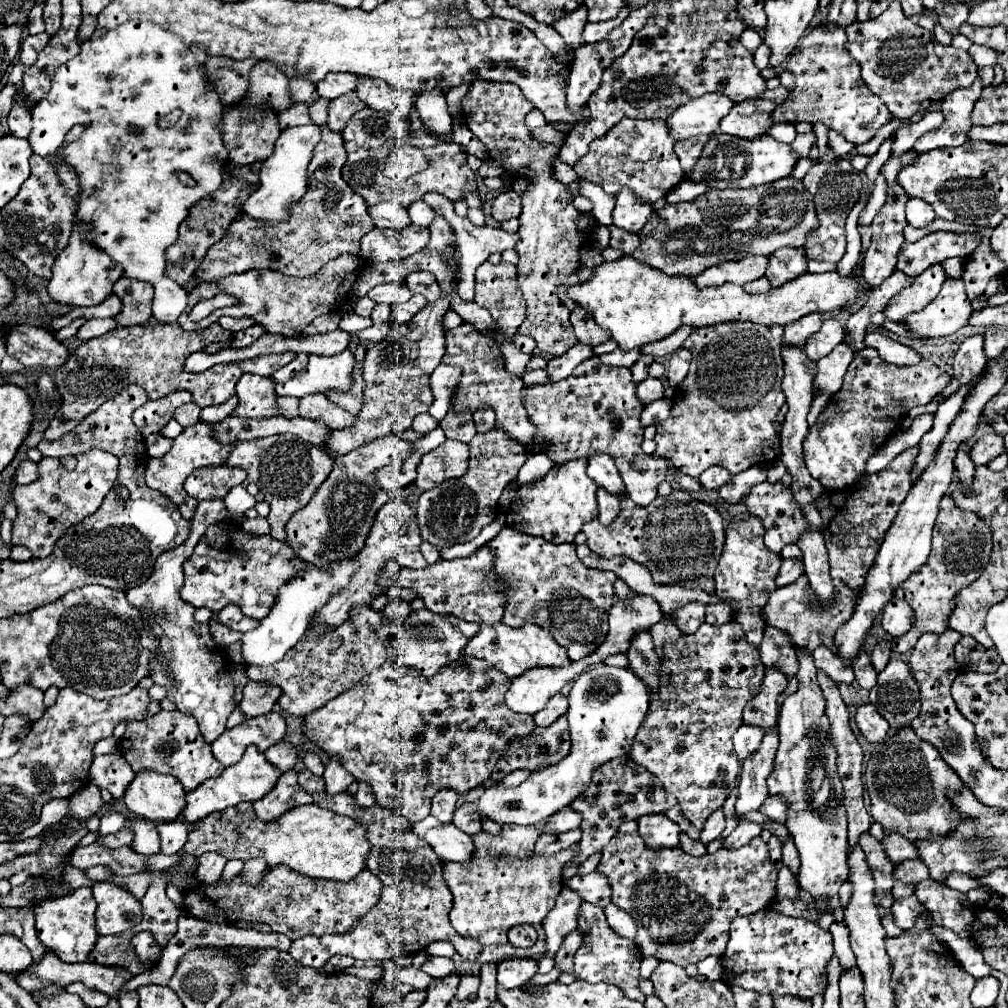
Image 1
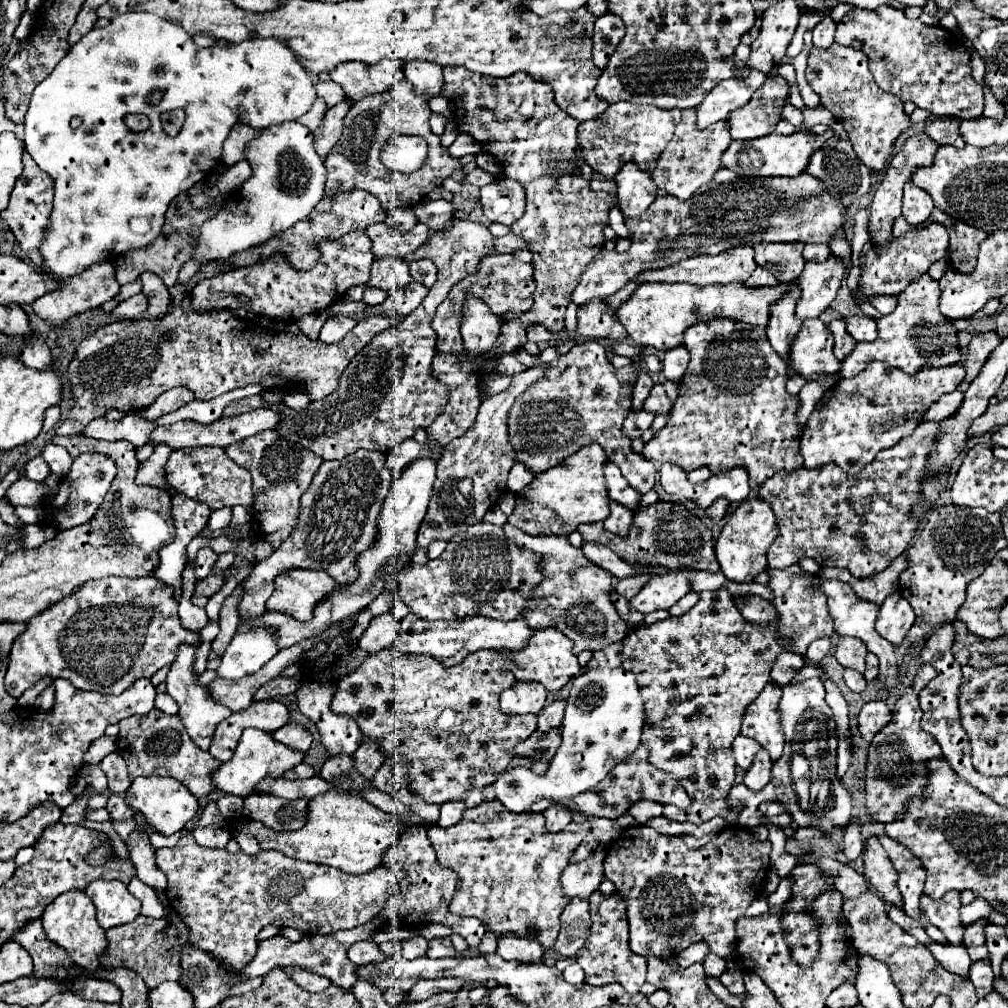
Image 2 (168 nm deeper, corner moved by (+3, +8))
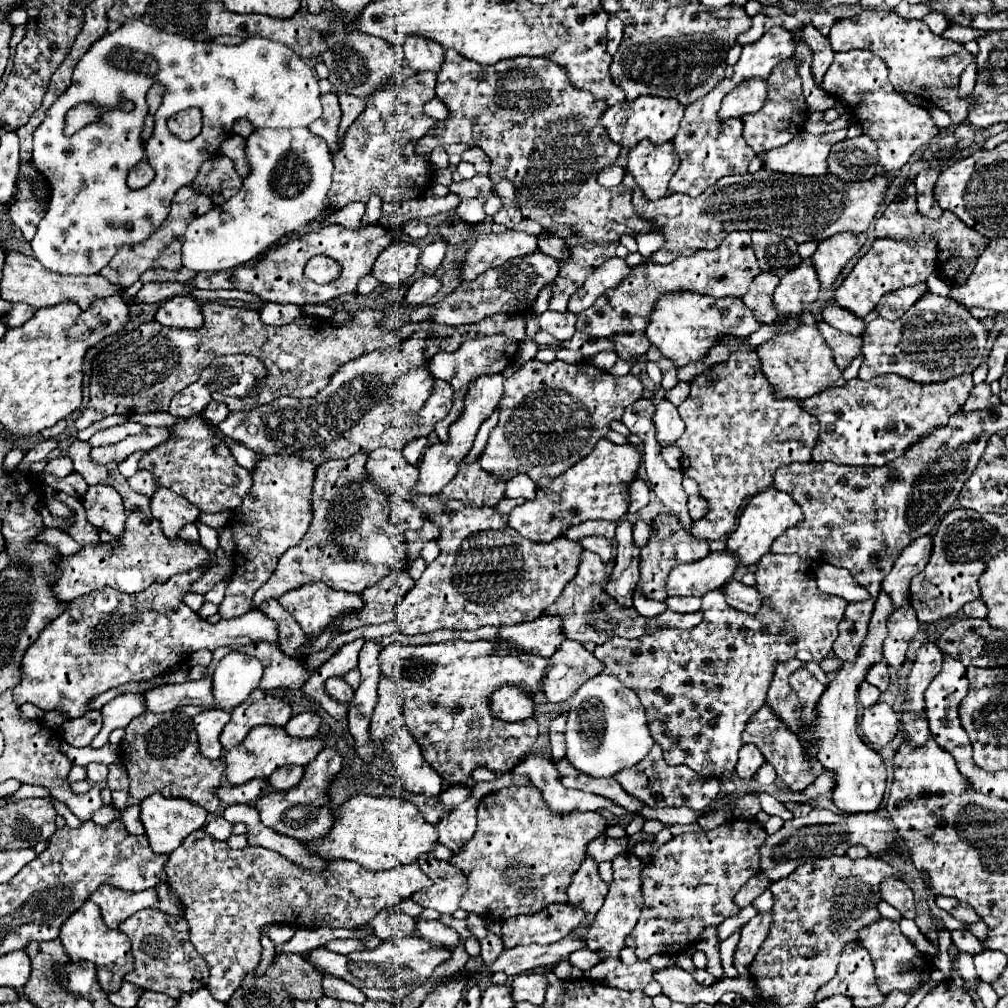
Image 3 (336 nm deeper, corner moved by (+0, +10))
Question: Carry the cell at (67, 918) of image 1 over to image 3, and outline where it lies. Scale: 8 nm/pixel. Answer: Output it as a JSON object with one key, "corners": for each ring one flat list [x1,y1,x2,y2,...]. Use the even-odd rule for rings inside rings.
{"corners":[[85,901,63,925,59,931,59,939,73,961,91,961,99,969,99,983,105,993,117,991,123,983,125,973,131,971,133,957,131,957,131,943,129,937,123,933,109,933,107,925,101,919,99,907,93,901]]}

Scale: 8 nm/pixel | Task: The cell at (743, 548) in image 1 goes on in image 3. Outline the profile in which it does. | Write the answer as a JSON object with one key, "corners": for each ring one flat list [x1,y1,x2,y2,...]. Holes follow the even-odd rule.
{"corners":[[765,489,763,493,751,497,751,501,745,505,741,517,739,517,739,525,733,533,727,535,727,551,731,555,735,555,739,559,741,565,749,567,755,565,763,555,769,553,771,543,789,527,793,527,795,523,799,523,803,519,801,509,797,507,797,503,791,499,791,495,777,491,777,489]]}

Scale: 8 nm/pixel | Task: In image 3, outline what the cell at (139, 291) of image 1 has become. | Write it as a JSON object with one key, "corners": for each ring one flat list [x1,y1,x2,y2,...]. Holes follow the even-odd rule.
{"corners":[[177,295,161,303,159,311,155,313,155,321,165,327,179,327,179,329,197,329,203,325,203,315,199,313,199,303,189,295]]}

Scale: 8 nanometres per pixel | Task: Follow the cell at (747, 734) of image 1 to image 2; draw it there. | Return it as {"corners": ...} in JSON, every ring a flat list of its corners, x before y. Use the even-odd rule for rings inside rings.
{"corners":[[738,735,738,737,734,739,732,751,734,751,734,757,736,757,736,765,738,765,742,771,748,771,748,767,754,763,756,753,760,751,760,743,756,743,756,741,750,739,750,737]]}

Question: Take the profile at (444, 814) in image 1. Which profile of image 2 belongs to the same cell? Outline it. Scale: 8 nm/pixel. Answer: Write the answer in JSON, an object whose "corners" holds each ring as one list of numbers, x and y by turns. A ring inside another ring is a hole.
{"corners":[[464,801,444,803,444,805,442,805,442,811,440,811,438,825,440,825,440,827,452,827,452,825,456,825,456,823,462,819,464,809,466,809,466,807,464,807]]}

